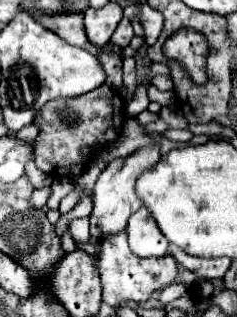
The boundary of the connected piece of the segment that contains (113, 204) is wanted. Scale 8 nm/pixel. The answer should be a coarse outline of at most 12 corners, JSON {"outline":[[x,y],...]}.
{"outline":[[159,145],[113,159],[95,183],[91,237],[125,229]]}

